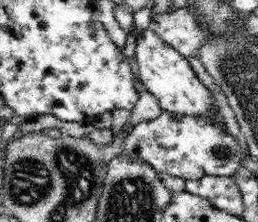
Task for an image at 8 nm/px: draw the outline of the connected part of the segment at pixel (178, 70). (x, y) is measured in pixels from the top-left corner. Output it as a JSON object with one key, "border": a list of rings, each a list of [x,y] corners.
{"border":[[[146,29],[137,34],[134,54],[139,67],[139,78],[151,95],[157,97],[163,111],[187,116],[212,115],[217,111],[213,94],[204,86],[189,62],[175,48],[167,45],[153,30]]]}

